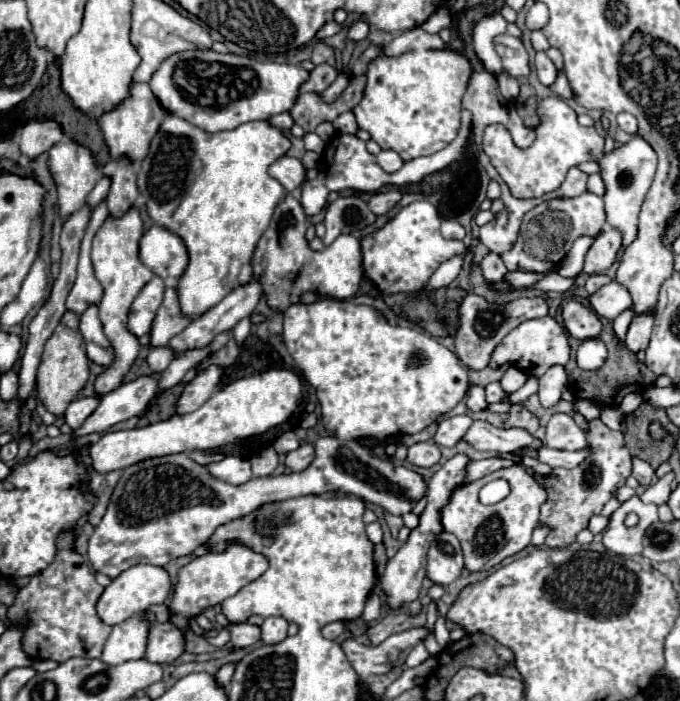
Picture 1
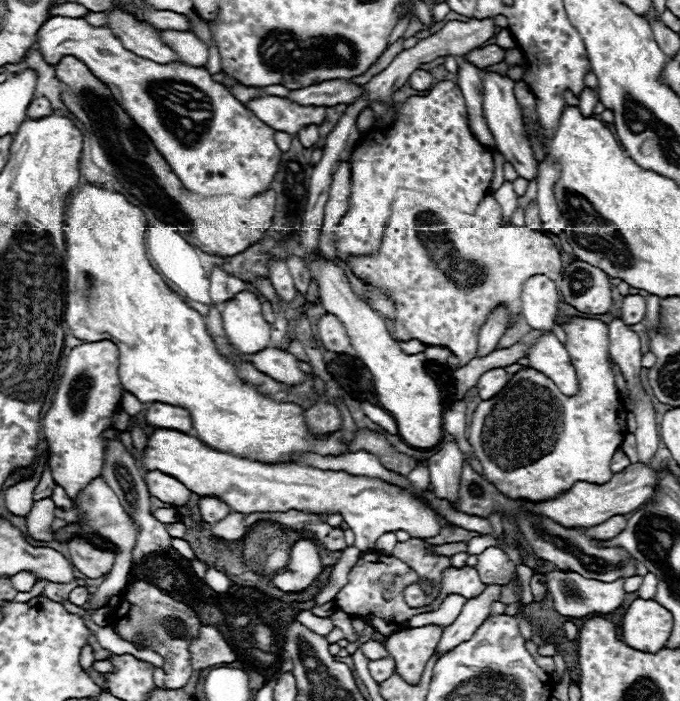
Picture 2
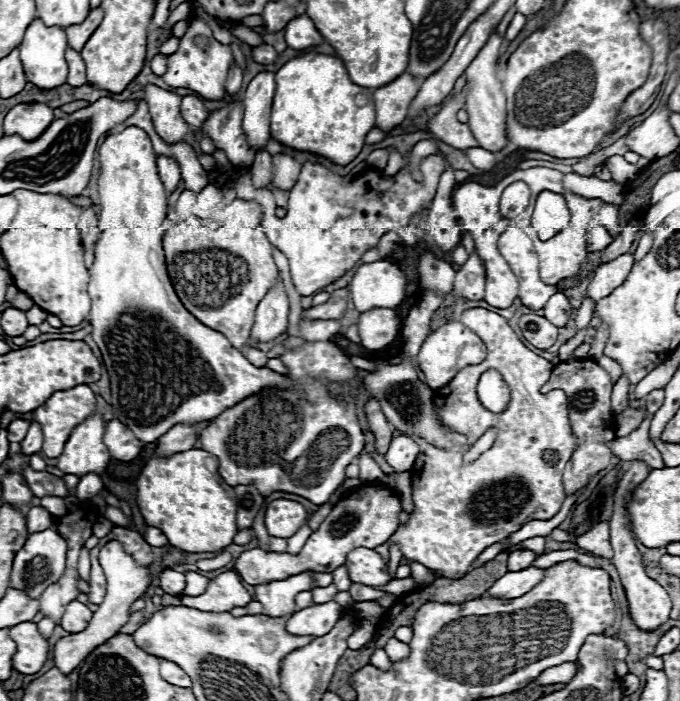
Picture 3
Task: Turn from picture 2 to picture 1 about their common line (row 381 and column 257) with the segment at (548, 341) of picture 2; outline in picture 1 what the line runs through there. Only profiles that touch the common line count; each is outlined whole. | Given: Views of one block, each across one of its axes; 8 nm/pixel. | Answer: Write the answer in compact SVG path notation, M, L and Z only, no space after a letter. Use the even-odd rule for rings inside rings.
M232 542L222 552L208 552L204 556L198 556L190 564L182 566L178 572L178 584L176 584L174 596L170 600L170 608L176 612L176 616L172 616L170 620L182 632L186 632L188 618L194 618L208 606L220 604L228 596L234 596L242 586L256 580L266 570L268 570L266 556L262 556L260 552L254 552L252 548L246 548L244 544L238 544L238 542Z

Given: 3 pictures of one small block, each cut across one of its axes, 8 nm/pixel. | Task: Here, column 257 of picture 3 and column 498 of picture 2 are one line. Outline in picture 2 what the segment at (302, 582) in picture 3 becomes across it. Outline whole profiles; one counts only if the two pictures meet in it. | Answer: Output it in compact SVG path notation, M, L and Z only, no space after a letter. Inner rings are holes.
M488 584L488 588L480 596L468 600L464 604L460 616L450 626L444 628L442 638L436 646L436 654L442 656L442 654L450 652L452 648L456 648L458 644L462 644L464 640L470 640L472 634L476 632L476 628L490 616L490 606L498 598L500 598L500 586Z

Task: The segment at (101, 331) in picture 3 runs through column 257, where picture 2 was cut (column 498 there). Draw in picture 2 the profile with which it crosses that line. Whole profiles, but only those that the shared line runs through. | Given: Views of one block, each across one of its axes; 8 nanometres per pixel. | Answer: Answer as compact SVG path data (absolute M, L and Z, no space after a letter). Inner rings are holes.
M492 368L492 370L484 372L476 384L478 396L482 400L490 400L510 382L510 378L512 378L512 374L508 374L504 368Z

